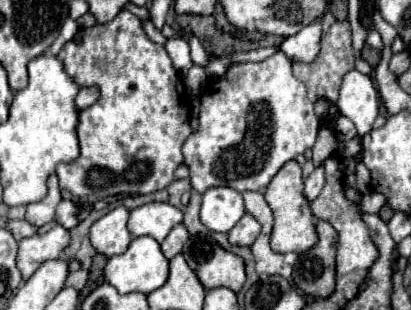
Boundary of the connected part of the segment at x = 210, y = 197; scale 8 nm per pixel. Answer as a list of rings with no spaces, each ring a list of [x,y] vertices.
[[[212,187],[202,197],[200,219],[210,231],[228,233],[244,213],[242,193],[230,187]]]

